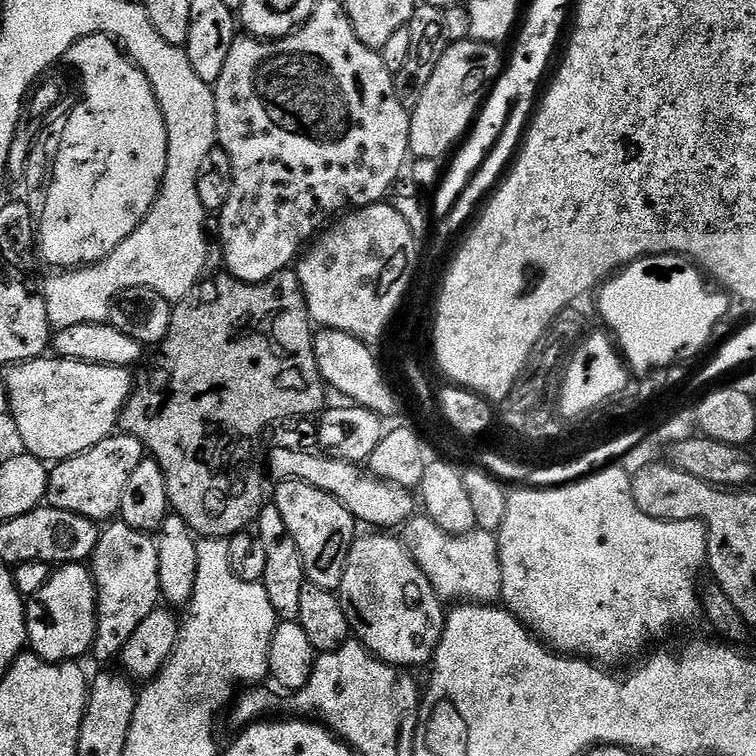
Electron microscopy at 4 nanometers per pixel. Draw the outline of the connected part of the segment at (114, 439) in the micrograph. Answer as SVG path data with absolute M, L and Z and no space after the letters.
M127 434L107 436L98 442L98 446L68 460L59 461L49 471L47 507L66 510L87 520L111 521L119 513L122 490L126 488L134 466L138 466L145 456L146 449L142 442L138 442L138 438Z

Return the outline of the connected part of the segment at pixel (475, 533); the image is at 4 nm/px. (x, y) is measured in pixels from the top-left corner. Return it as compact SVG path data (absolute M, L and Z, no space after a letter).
M416 514L401 525L398 539L419 569L426 574L438 596L445 599L458 596L454 599L467 598L487 604L499 599L501 590L499 541L493 533L491 535L482 528L475 528L466 534L451 536L427 516Z

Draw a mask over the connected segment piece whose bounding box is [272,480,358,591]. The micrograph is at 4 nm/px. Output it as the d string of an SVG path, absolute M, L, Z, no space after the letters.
M288 480L281 481L276 487L276 496L272 502L279 510L286 530L294 538L307 583L320 589L337 591L349 546L356 534L354 528L358 526L357 521L332 495L309 484Z

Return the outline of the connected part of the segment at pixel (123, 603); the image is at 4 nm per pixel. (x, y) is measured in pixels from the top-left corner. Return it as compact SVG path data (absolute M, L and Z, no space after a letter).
M109 523L101 531L98 546L92 551L90 571L92 581L96 584L96 640L92 643L91 655L100 660L115 661L126 642L130 642L130 634L134 634L146 614L150 614L161 603L156 541L151 535L134 530L129 524Z

